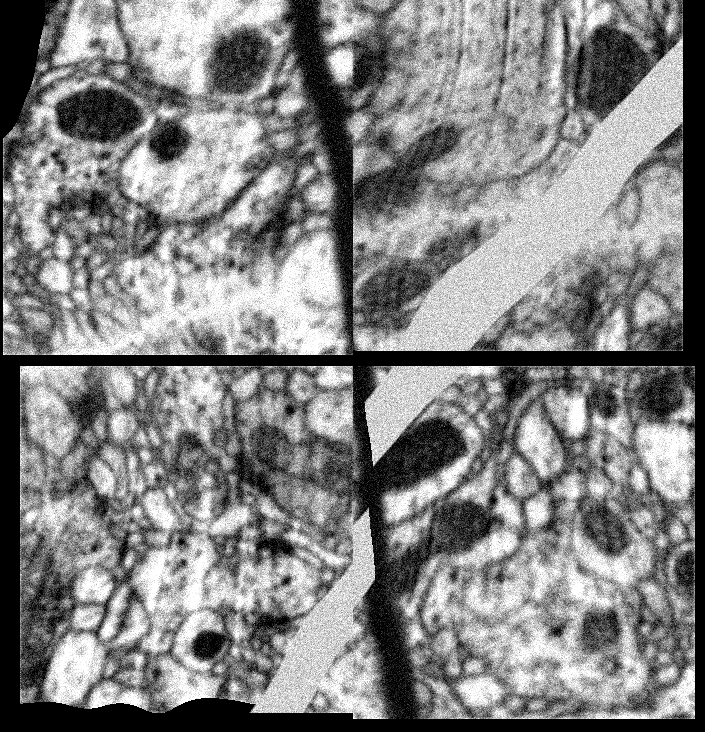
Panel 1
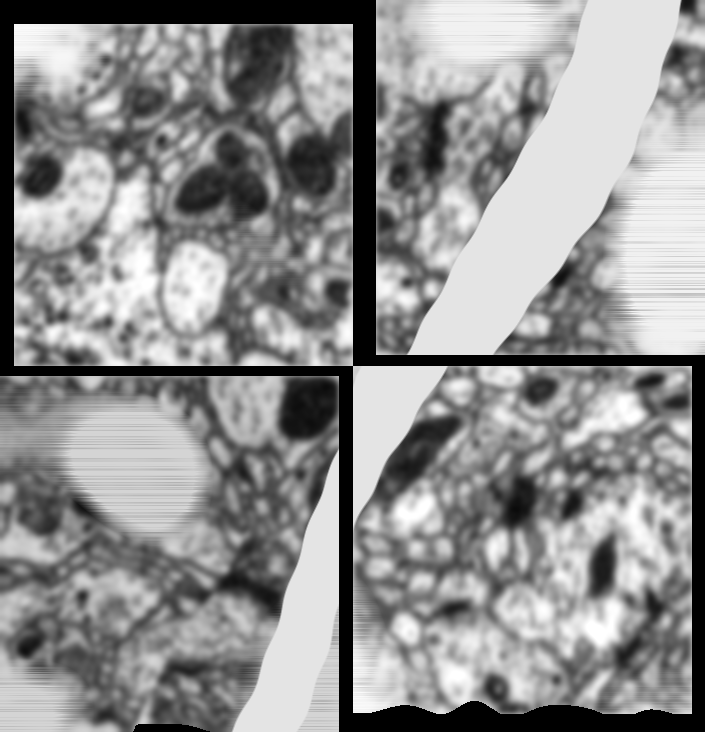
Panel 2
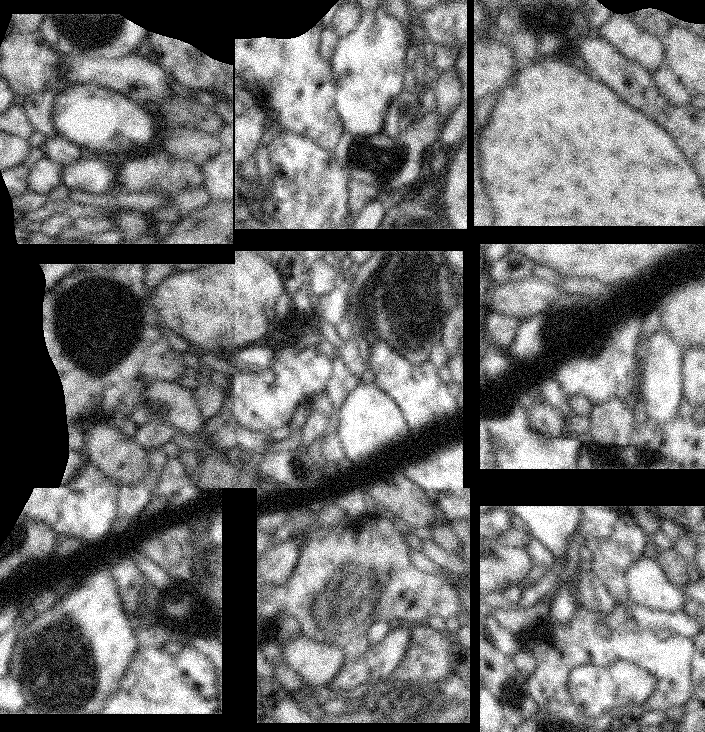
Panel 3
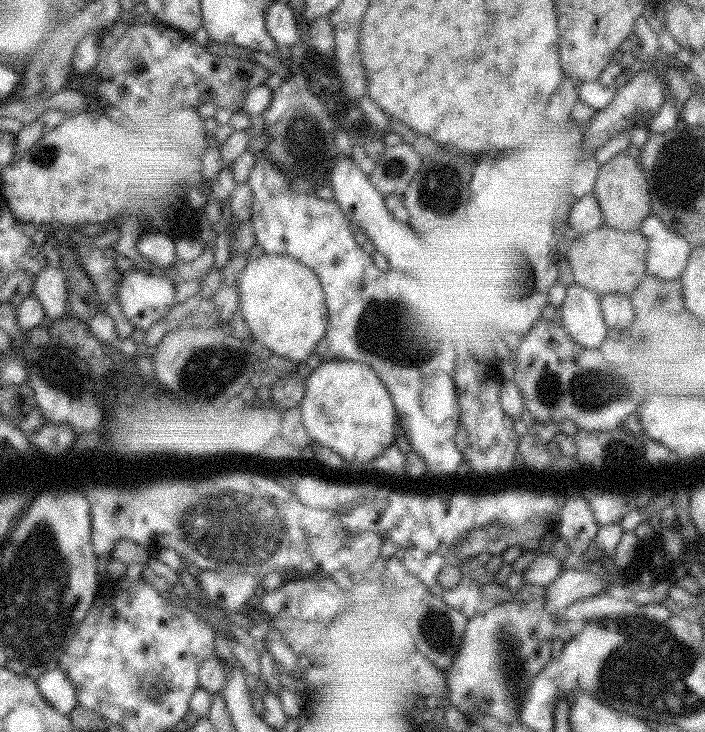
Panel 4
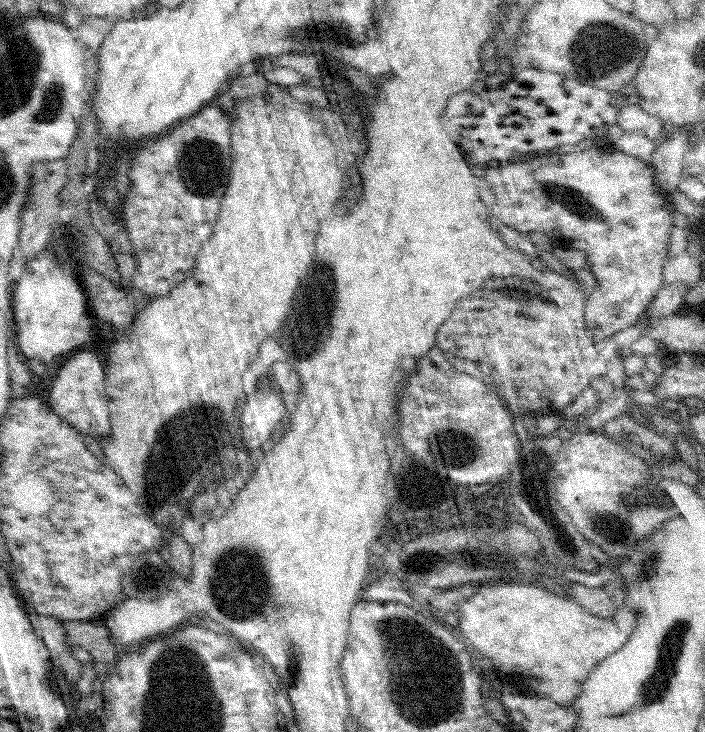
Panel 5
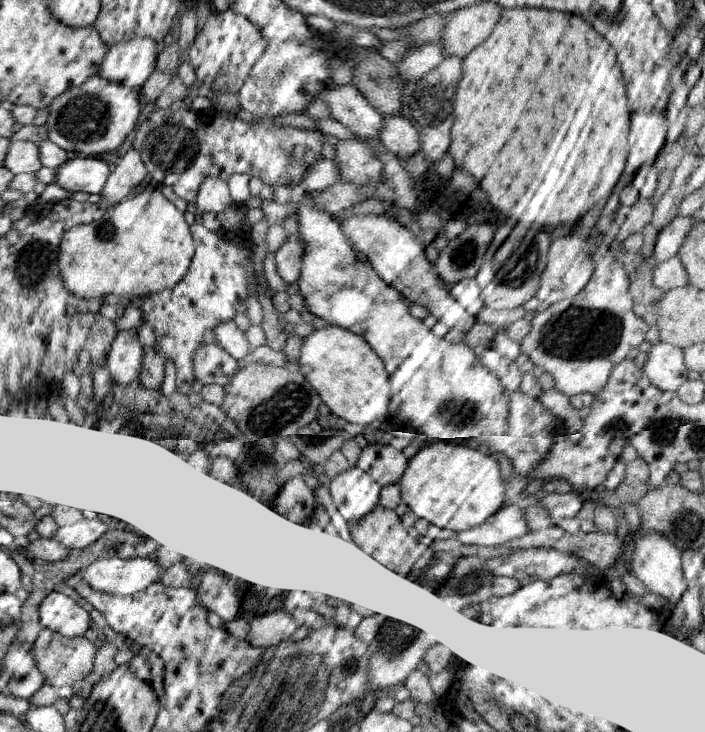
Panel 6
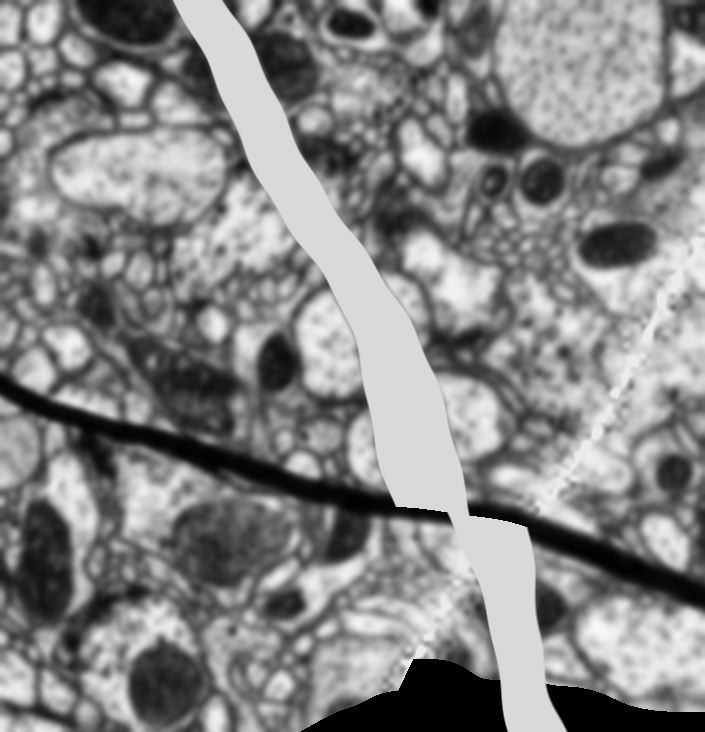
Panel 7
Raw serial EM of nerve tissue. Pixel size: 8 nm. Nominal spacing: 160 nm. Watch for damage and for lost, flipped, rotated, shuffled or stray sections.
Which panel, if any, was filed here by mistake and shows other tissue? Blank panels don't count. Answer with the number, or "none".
5

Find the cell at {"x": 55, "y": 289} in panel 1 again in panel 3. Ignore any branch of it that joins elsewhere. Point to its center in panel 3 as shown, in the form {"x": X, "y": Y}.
{"x": 171, "y": 402}

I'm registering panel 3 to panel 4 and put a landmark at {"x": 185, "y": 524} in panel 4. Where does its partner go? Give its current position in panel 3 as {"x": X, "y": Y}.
{"x": 294, "y": 618}

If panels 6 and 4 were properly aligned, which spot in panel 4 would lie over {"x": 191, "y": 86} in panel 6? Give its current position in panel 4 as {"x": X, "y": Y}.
{"x": 148, "y": 4}

